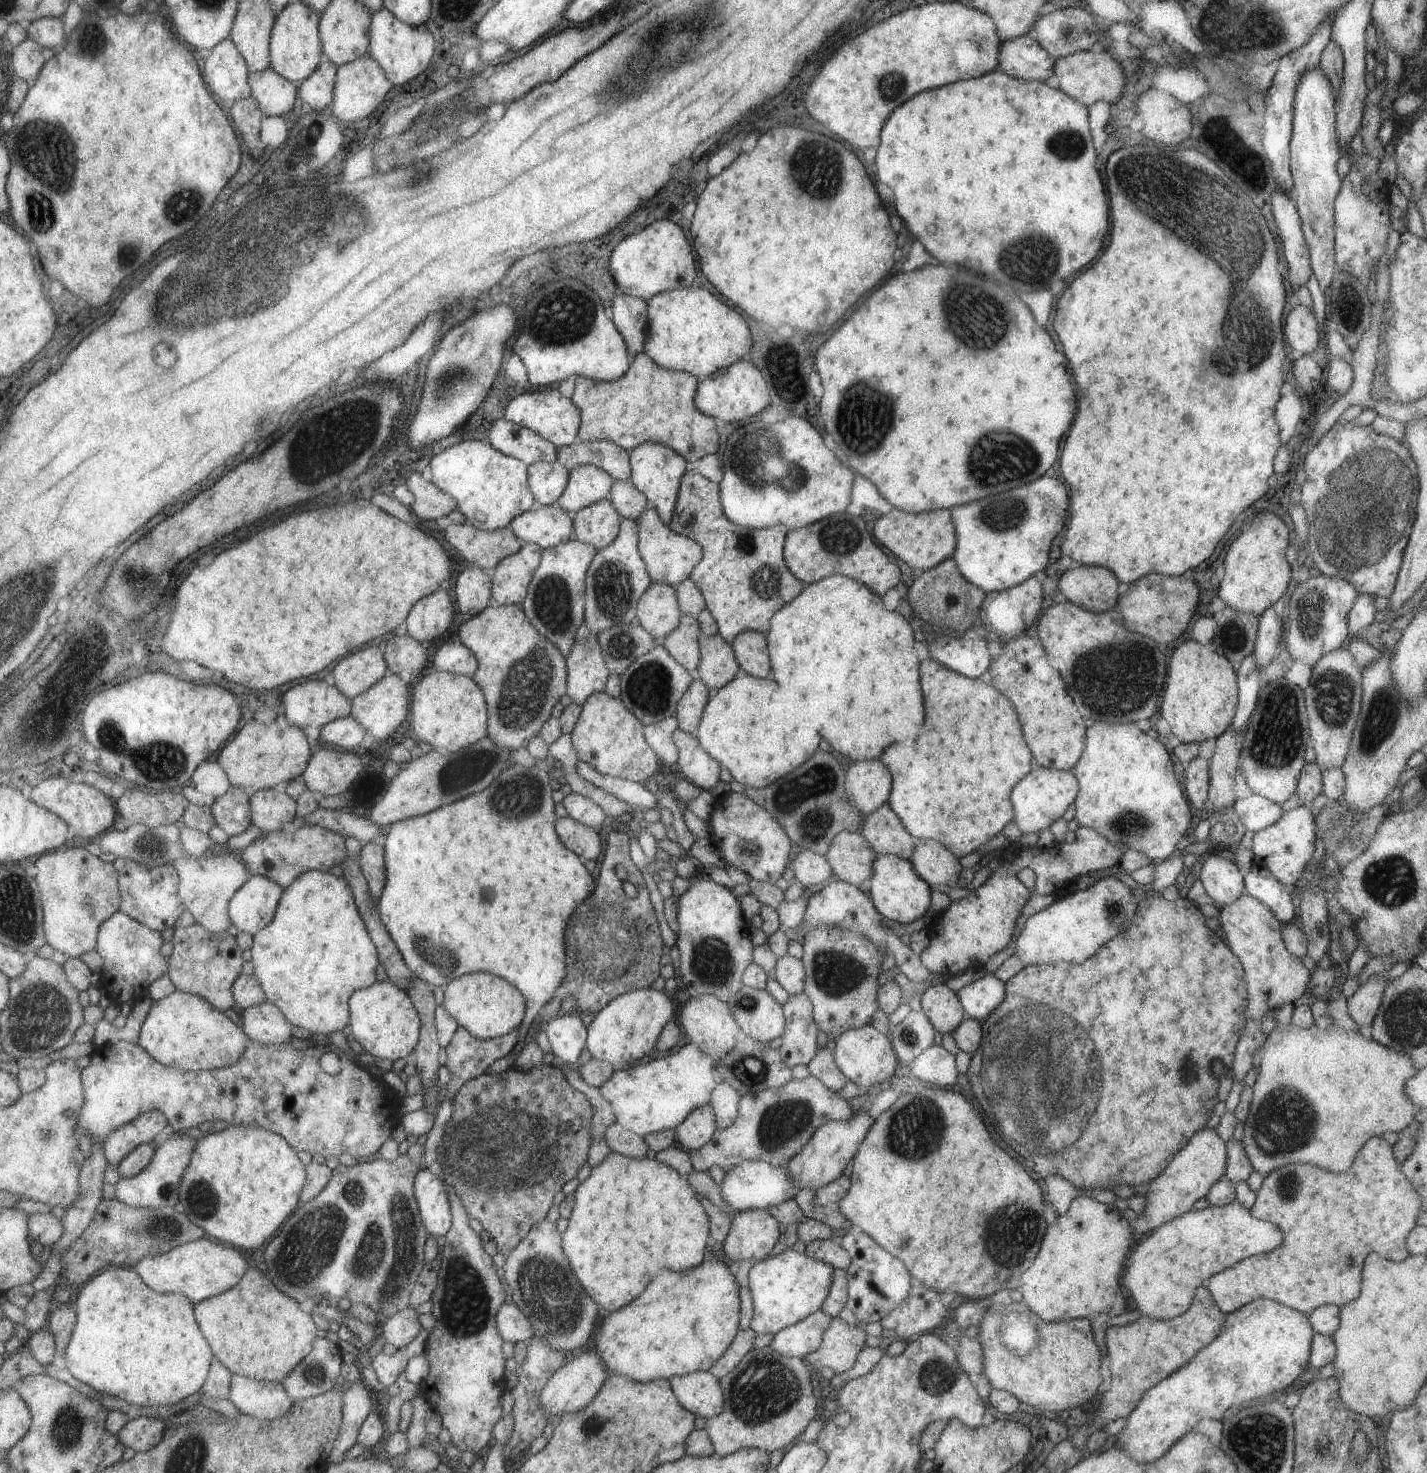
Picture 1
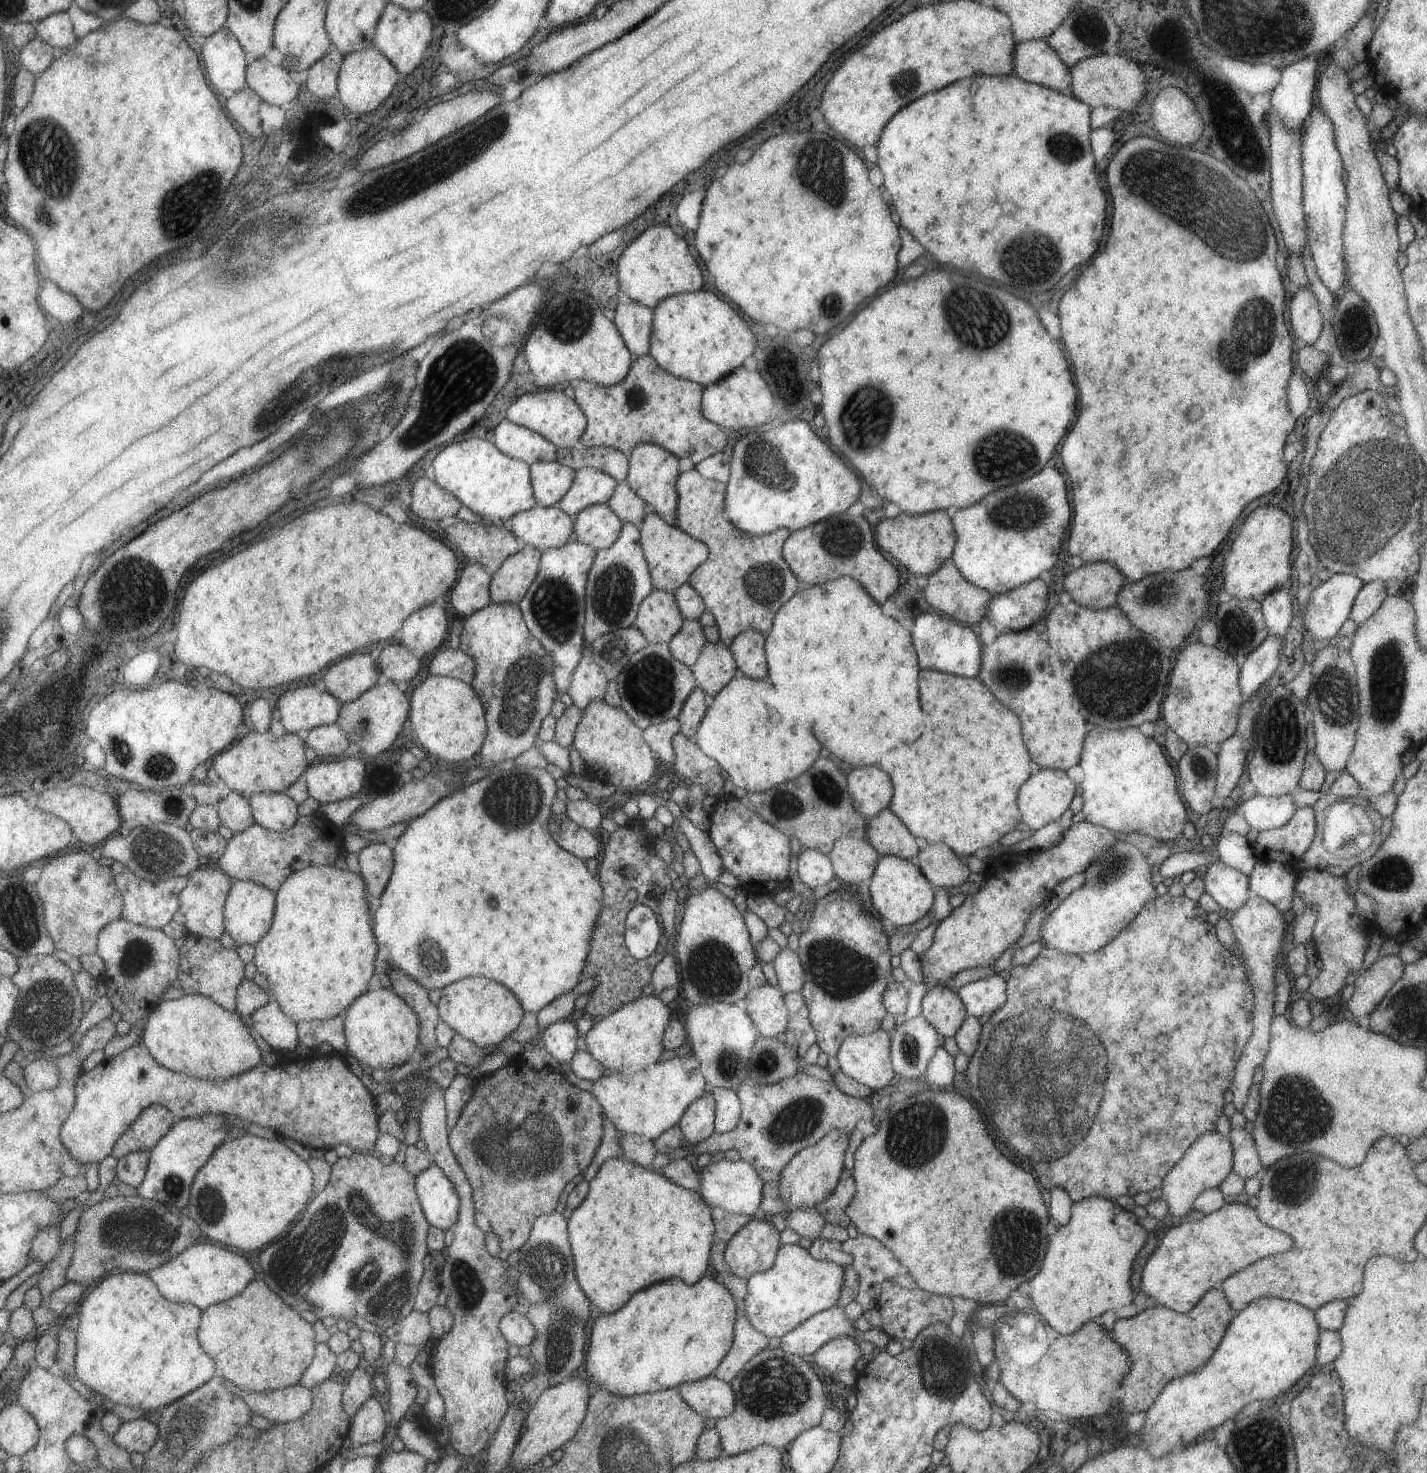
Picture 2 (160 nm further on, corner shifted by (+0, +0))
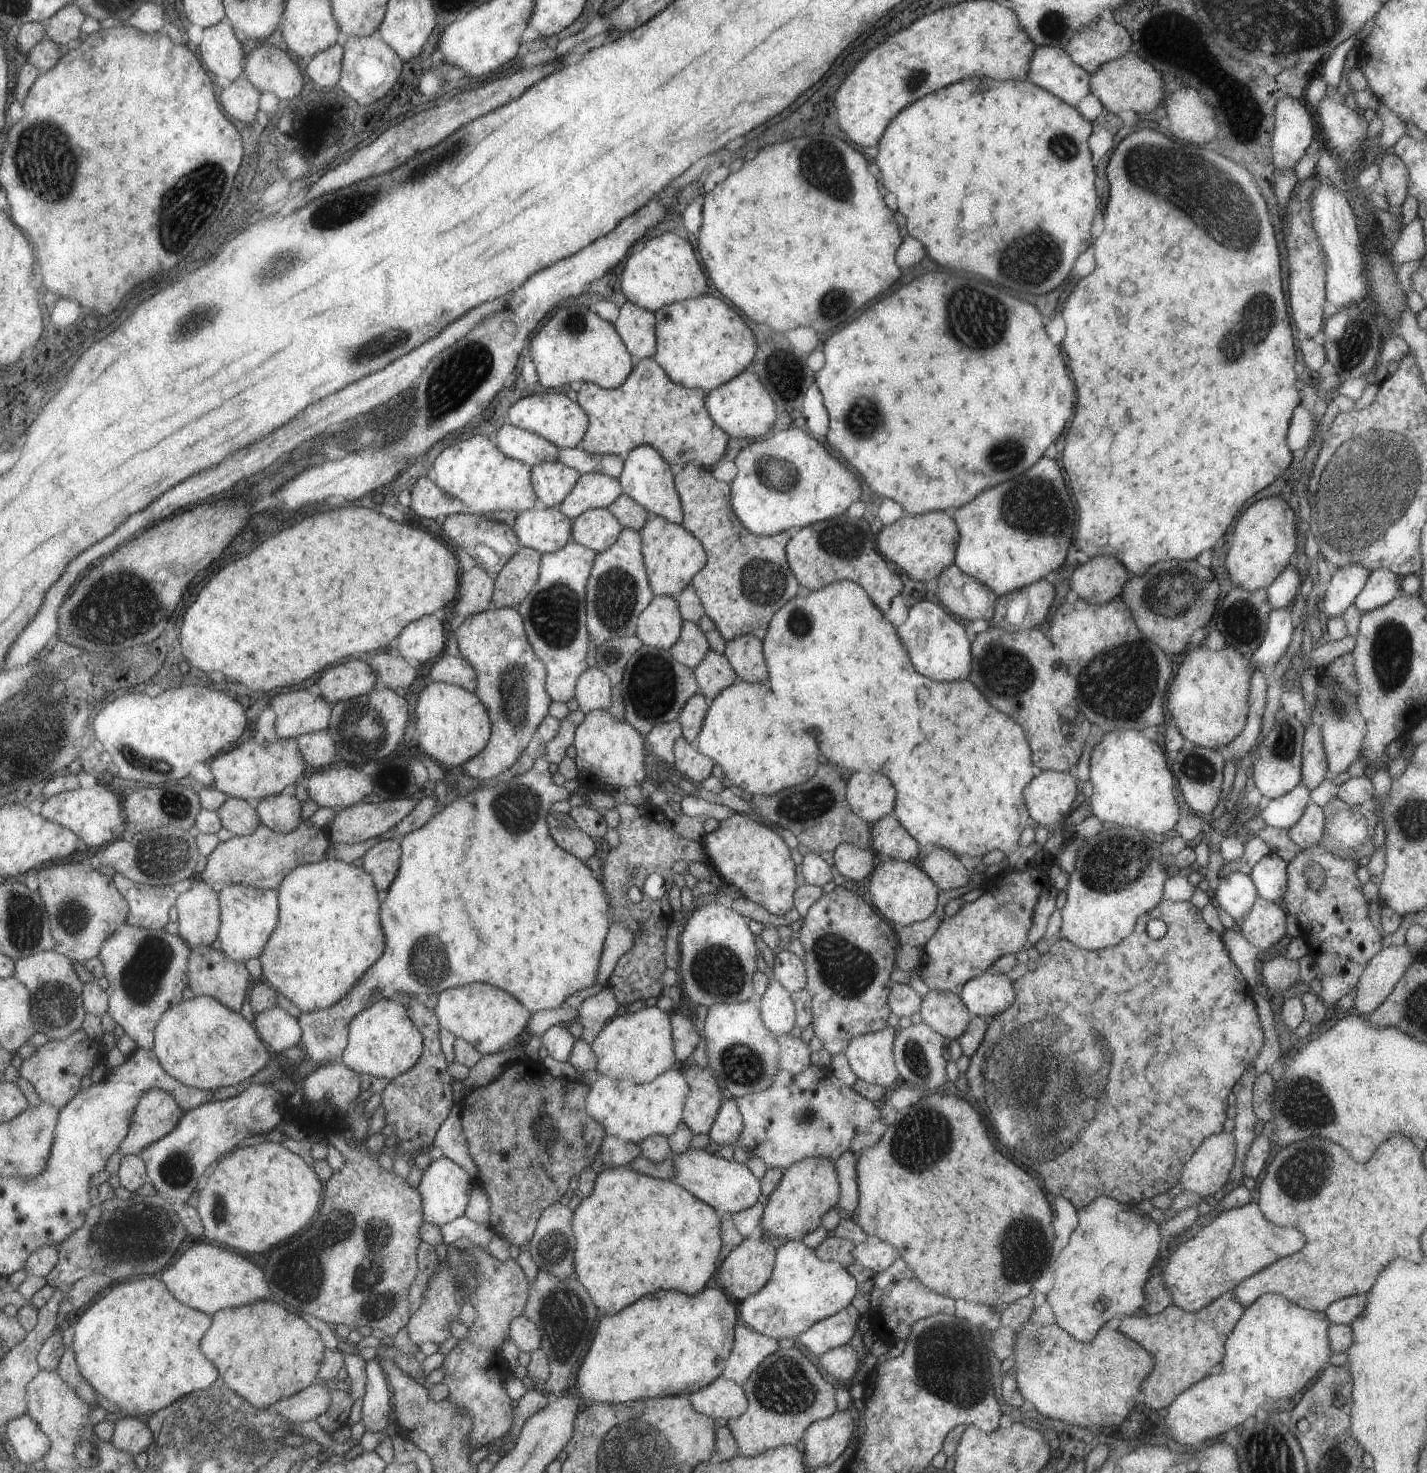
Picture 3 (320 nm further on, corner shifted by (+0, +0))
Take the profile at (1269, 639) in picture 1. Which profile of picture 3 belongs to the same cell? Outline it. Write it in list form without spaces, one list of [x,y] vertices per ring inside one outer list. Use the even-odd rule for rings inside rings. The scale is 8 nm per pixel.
[[[1287,565],[1266,588],[1266,595],[1272,610],[1292,604],[1294,597],[1303,590],[1299,573]]]

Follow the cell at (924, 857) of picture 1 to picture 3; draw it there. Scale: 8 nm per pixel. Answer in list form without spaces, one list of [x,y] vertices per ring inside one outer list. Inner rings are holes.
[[[934,847],[921,860],[921,868],[939,891],[959,888],[969,881],[969,874],[958,856],[941,847]]]

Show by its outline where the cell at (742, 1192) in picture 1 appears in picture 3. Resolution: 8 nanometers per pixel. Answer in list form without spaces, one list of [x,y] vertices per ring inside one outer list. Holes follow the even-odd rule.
[[[688,1148],[670,1156],[672,1180],[689,1194],[708,1204],[717,1212],[736,1213],[755,1204],[760,1194],[760,1181],[753,1176],[746,1165],[727,1161],[711,1152],[711,1149]]]

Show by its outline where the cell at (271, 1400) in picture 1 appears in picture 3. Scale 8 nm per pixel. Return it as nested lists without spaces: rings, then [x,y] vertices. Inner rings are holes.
[[[313,1382],[289,1398],[278,1400],[271,1409],[292,1423],[300,1423],[314,1420],[316,1416],[323,1414],[329,1405],[330,1387]]]

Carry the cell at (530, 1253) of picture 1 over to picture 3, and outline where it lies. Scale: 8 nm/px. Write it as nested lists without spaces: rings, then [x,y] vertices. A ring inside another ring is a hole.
[[[559,1202],[549,1205],[540,1212],[533,1236],[529,1241],[529,1254],[538,1270],[545,1269],[559,1280],[574,1272],[573,1251],[575,1237],[571,1226],[572,1212]]]

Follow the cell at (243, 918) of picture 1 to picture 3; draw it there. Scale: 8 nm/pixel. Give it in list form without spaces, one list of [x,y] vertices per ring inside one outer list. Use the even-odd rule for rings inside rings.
[[[220,885],[217,889],[219,951],[236,963],[258,959],[278,921],[278,889],[263,890],[243,885]]]

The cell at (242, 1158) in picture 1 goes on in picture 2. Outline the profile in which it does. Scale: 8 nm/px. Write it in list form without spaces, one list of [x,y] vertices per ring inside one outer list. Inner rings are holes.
[[[246,1134],[219,1144],[207,1162],[197,1170],[189,1190],[188,1218],[193,1220],[202,1237],[243,1252],[251,1252],[260,1247],[265,1248],[265,1244],[279,1236],[293,1222],[295,1216],[299,1217],[313,1194],[309,1166],[291,1152],[283,1141],[278,1138],[266,1140]]]

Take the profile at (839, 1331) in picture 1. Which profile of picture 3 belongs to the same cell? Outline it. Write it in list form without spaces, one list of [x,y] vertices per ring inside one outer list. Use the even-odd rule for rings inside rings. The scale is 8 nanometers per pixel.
[[[841,1345],[820,1355],[818,1367],[828,1373],[834,1382],[847,1381],[859,1370],[859,1359],[851,1345]]]

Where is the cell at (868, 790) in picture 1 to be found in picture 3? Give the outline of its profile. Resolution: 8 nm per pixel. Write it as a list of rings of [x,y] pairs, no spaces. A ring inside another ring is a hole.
[[[851,774],[846,782],[845,796],[853,814],[869,822],[870,825],[881,817],[889,817],[894,814],[893,786],[883,774]]]

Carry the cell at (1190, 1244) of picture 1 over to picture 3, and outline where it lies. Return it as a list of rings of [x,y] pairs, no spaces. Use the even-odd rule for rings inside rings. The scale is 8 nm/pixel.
[[[1247,1203],[1219,1212],[1218,1216],[1207,1226],[1201,1228],[1181,1246],[1177,1246],[1169,1256],[1169,1262],[1162,1268],[1162,1284],[1169,1289],[1173,1305],[1187,1312],[1197,1312],[1213,1302],[1213,1299],[1220,1294],[1233,1291],[1242,1280],[1249,1278],[1261,1268],[1273,1264],[1277,1258],[1283,1258],[1283,1256],[1289,1256],[1289,1254],[1301,1250],[1303,1244],[1305,1244],[1305,1238],[1299,1234],[1299,1230],[1279,1228],[1279,1226],[1267,1222],[1259,1210],[1258,1204]]]

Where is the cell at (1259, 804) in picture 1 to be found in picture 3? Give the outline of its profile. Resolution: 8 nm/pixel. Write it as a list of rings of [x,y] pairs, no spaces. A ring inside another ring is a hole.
[[[1301,782],[1287,794],[1270,799],[1267,806],[1258,813],[1265,825],[1278,829],[1290,829],[1301,818],[1310,803],[1310,790]]]

